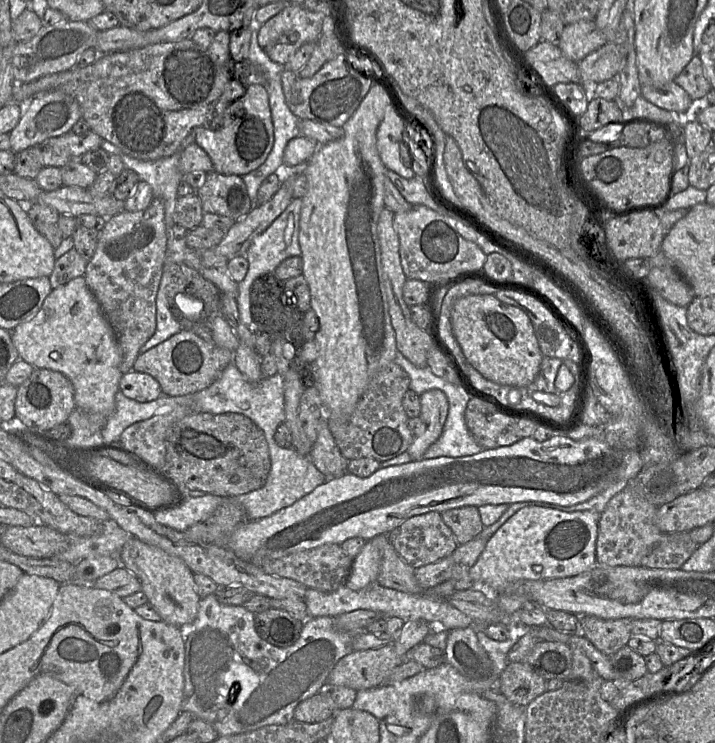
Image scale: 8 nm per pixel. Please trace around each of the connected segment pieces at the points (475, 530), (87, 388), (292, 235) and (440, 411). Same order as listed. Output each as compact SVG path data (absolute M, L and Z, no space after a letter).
M464 506L440 513L443 522L452 531L458 545L464 545L475 539L483 530L478 508Z
M77 277L52 289L38 313L10 332L20 358L35 368L50 369L64 374L74 386L75 409L87 413L91 423L102 429L106 420L115 412L115 395L120 391L119 384L123 375L120 370L122 351L114 329L105 318L85 278Z
M302 198L291 200L286 209L271 223L271 225L260 235L254 238L248 248L245 258L248 261L248 270L244 279L238 282L238 291L235 297L241 321L254 333L258 330L251 314L250 286L259 276L273 273L276 267L285 259L300 256L299 225L302 208Z
M431 389L420 395L420 419L424 432L414 438L408 448L412 461L423 459L426 450L435 443L443 432L448 415L449 403L446 395L438 389Z

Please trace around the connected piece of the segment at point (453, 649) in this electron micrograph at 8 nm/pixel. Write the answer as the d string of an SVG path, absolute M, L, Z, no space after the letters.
M471 627L448 631L445 661L469 679L487 679L494 674L493 663Z

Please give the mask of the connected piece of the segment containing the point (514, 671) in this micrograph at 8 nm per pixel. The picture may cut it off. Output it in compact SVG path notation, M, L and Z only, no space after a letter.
M524 661L508 662L499 674L497 689L509 702L523 708L546 692L545 681Z

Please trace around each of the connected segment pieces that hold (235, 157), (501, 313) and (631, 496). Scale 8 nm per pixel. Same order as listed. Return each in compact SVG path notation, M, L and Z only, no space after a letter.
M254 79L245 94L228 103L222 112L219 129L198 127L189 138L206 152L213 170L219 174L243 176L257 169L268 157L274 143L269 95L260 79Z
M469 295L454 302L451 324L465 358L486 379L500 385L522 387L533 382L539 373L543 355L532 322L522 309L502 302L495 295Z
M625 487L612 497L598 520L597 539L595 547L596 564L607 566L640 566L642 559L670 533L662 532L654 523L657 507L638 496L631 488Z

